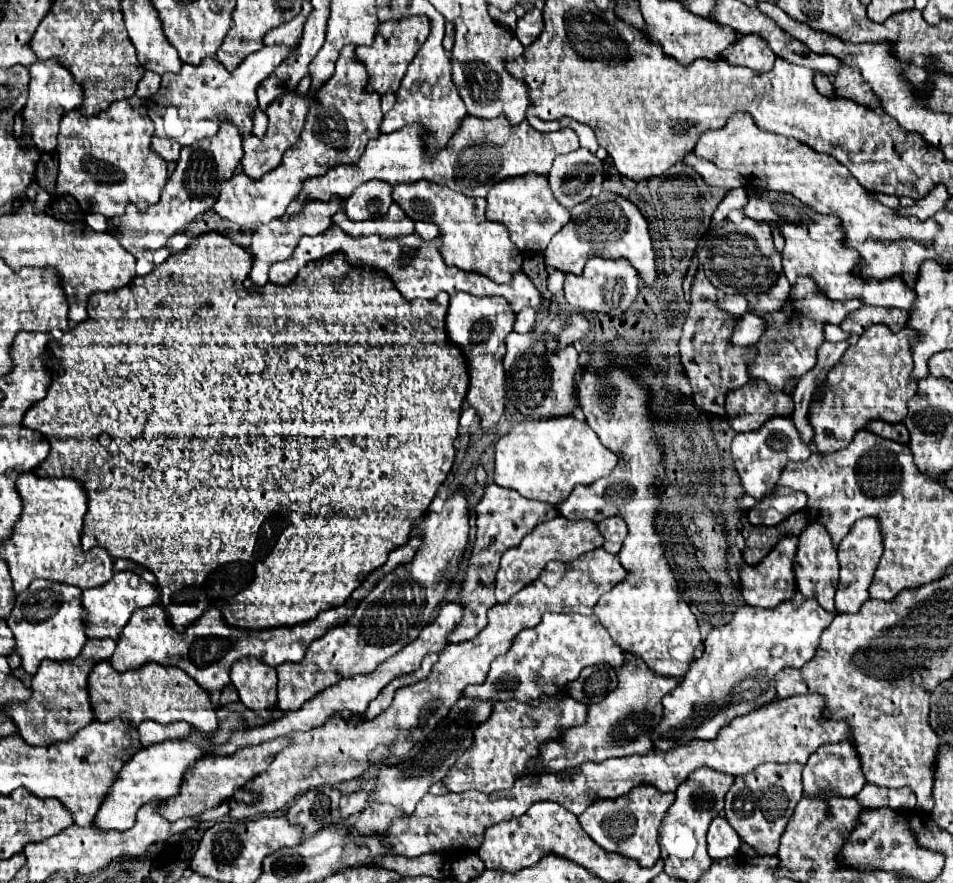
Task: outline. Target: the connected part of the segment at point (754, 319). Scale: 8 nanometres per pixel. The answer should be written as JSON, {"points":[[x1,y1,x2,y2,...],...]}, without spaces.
{"points":[[744,314,742,320,736,324,736,332,732,334,732,344,750,346,760,340,764,330,766,330,766,320,754,314]]}

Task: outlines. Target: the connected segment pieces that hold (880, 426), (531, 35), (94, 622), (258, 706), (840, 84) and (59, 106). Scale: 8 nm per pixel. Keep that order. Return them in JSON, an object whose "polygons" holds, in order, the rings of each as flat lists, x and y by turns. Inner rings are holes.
{"polygons":[[[874,420,868,424,868,428,884,438,892,438,894,442,902,442,902,444,908,444,910,436,908,436,908,430,904,424,884,424,880,420]],[[532,8,528,12,524,12,520,18,518,18,518,24,516,24,516,38,520,40,520,44,528,46,530,42,534,42,540,32,544,28,544,22,542,22,542,12,538,8]],[[116,572,112,580,108,580,108,584,84,590,80,596,82,608,86,608,86,632,88,638,112,638,118,640,118,634,122,632,124,624,128,622,128,618,132,616,132,612,136,608,144,608,144,606,152,606,158,600,160,592,156,586,148,584,146,580,142,580,140,576,136,576,134,572]],[[246,656,244,660,236,660,236,664,232,664,230,678,240,694,240,702,266,722,272,722,272,708,277,702,276,669,254,656]],[[848,64,840,66,840,72,836,72,836,76,832,80,832,86,836,88,838,98,850,98,856,104,868,106,868,108,878,108,880,106,880,100,876,100,876,94,862,80,860,72,856,72,856,68,848,68]],[[44,60,44,62,34,62,30,66,30,96,28,102,22,110,22,120,24,120,24,132,32,138,32,142,42,150,50,152,56,148,56,132,58,124,64,112,76,110,82,104,82,90,80,84,76,84,74,76,66,72,56,60]]]}

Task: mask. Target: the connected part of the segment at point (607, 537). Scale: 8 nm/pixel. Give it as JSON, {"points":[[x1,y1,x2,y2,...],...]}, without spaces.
{"points":[[606,518,602,522,598,522,598,530,604,536,604,550,608,550,610,554,618,554,624,538,626,538,626,524,622,518]]}

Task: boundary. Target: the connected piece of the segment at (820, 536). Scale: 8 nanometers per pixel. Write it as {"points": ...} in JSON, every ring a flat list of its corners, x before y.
{"points":[[808,522,802,534,798,536,798,550,794,560,796,590,806,598,816,598,824,610,836,612,834,592,838,588,838,568,840,568,840,562,836,558,836,546,832,544,828,530,820,522]]}

